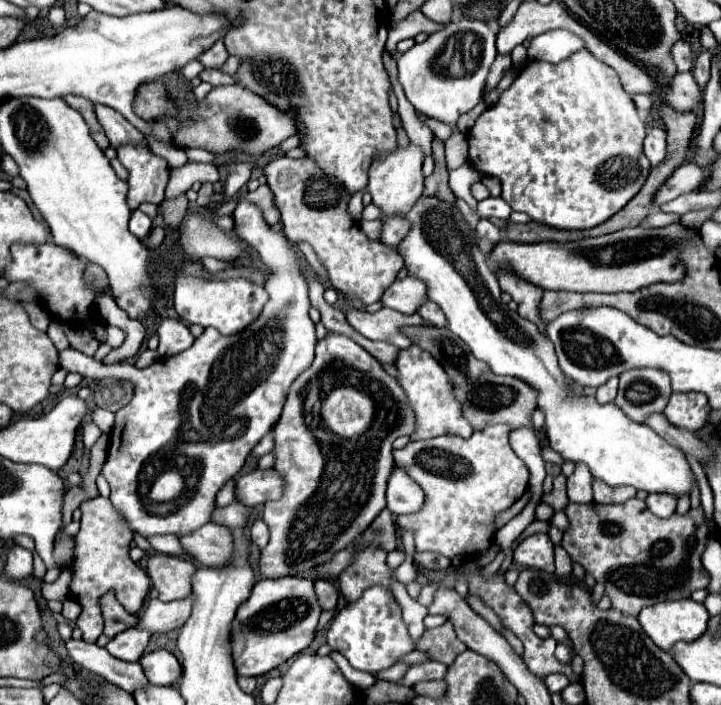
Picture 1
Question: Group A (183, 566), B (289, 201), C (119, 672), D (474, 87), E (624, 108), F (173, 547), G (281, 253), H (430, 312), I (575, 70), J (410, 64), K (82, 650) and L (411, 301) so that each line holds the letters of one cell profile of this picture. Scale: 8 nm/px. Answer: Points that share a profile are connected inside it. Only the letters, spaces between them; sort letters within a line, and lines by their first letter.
A
B
C K
D J
E I
F
G
H
L

